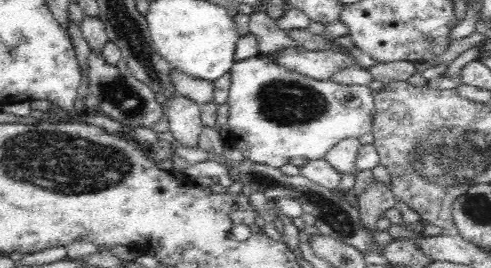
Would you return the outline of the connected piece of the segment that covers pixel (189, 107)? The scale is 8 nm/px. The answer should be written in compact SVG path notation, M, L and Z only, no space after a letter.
M176 94L175 96L168 97L164 112L169 117L169 131L174 135L174 140L184 146L198 146L200 133L202 133L201 107L195 101L192 101L192 98Z

